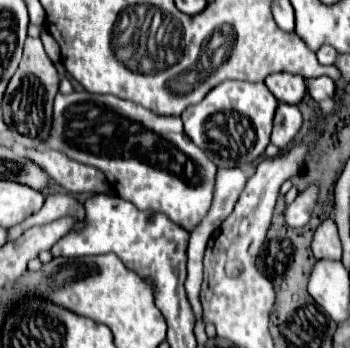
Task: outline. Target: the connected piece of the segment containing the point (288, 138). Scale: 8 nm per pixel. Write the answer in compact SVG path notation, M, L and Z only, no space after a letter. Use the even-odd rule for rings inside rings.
M279 104L275 122L273 122L273 134L271 134L271 144L275 144L279 150L287 148L297 132L303 126L303 116L297 106L291 104Z

